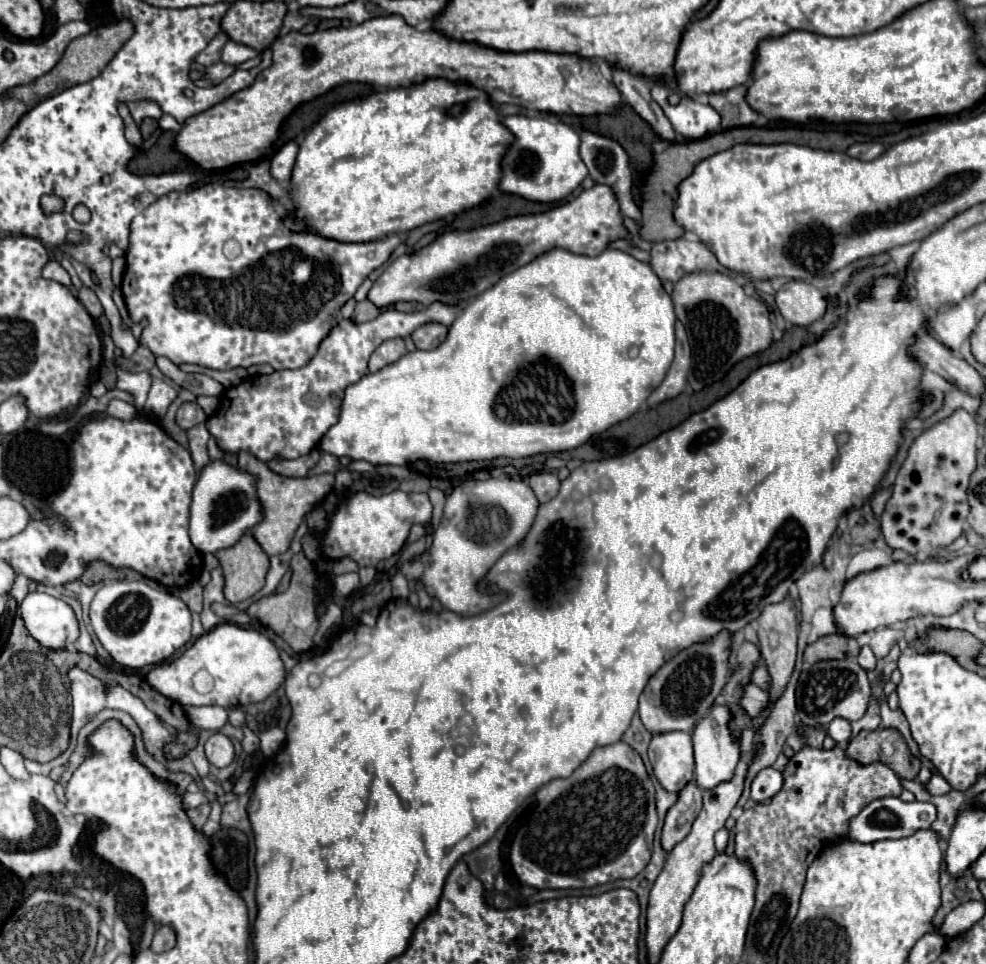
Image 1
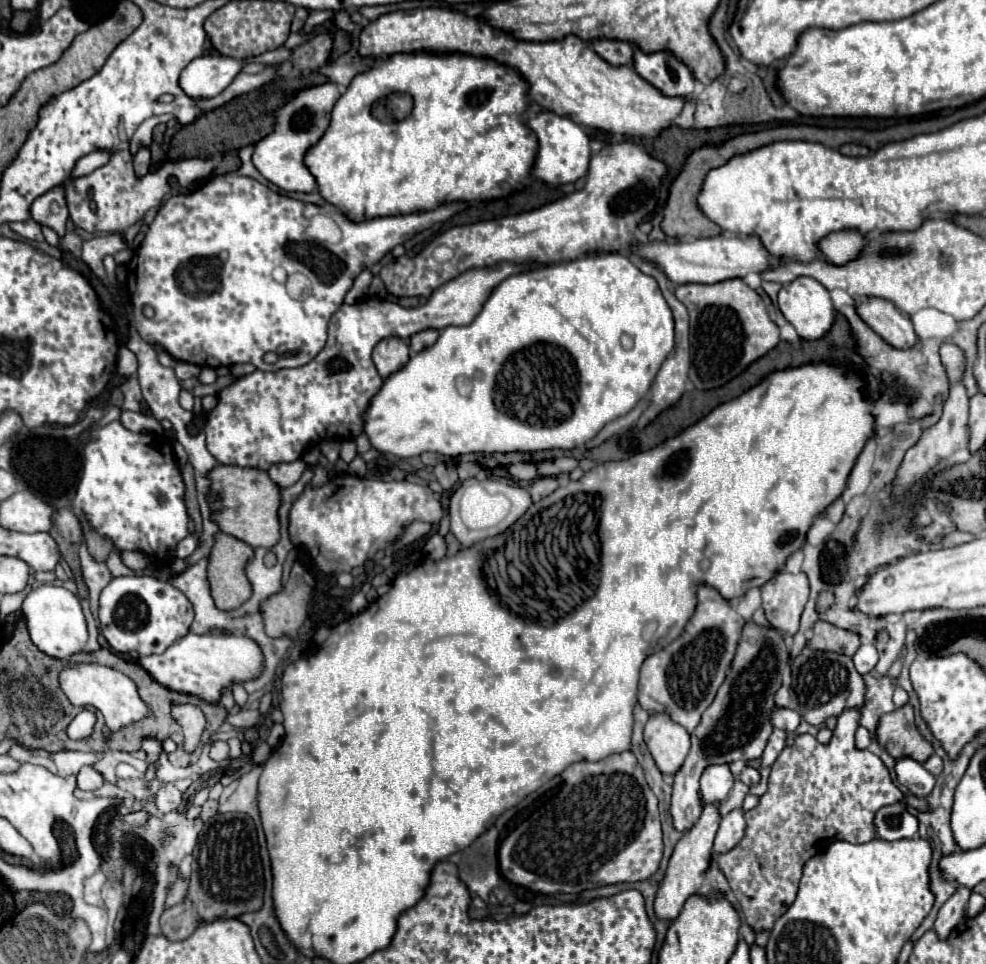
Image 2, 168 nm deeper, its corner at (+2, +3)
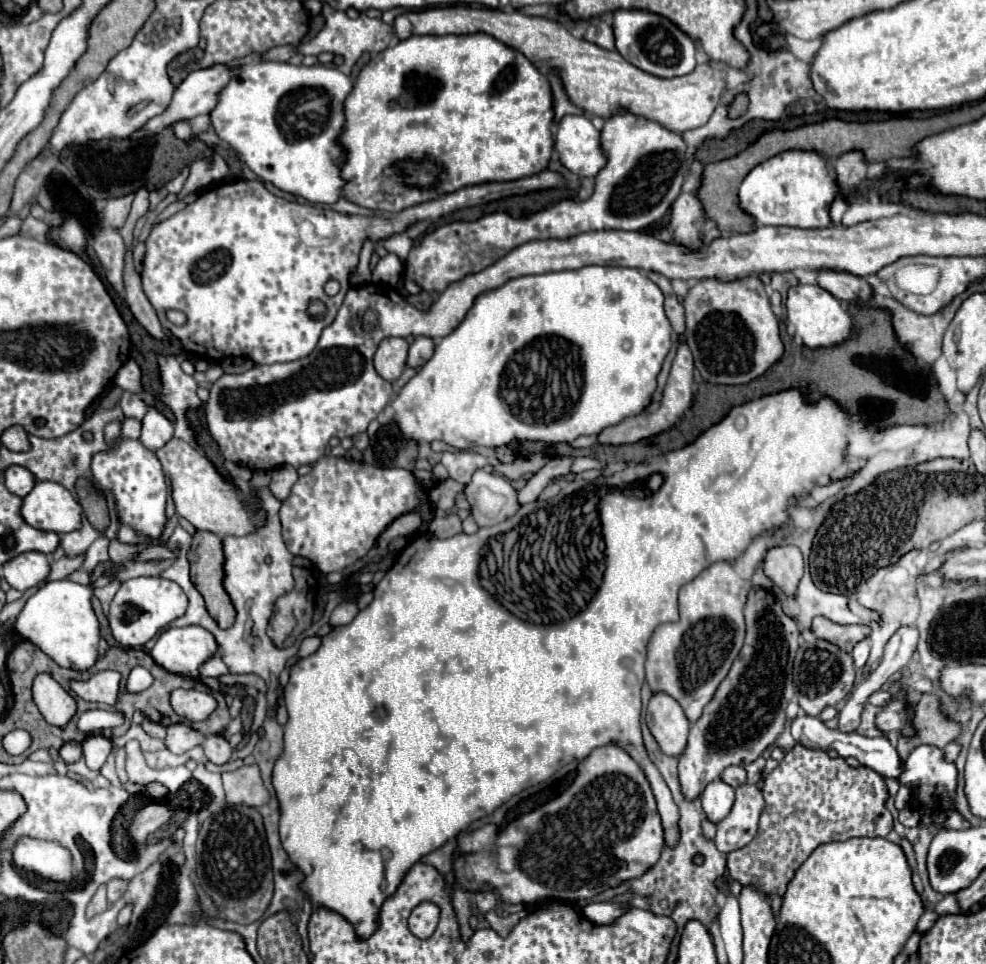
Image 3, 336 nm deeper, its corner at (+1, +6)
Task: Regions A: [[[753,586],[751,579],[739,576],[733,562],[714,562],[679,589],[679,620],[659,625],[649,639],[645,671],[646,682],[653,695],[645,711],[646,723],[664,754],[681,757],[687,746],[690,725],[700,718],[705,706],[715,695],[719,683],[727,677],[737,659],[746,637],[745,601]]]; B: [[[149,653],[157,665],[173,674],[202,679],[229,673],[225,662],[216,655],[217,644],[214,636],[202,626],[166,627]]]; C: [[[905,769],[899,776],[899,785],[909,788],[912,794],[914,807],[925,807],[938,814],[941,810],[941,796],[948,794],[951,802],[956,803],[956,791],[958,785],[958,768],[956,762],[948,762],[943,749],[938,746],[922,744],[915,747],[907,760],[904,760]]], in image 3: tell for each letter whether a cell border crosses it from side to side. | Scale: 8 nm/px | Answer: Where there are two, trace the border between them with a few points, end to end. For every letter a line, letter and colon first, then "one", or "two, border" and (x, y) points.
A: two, border (653, 693), (659, 691), (668, 693), (679, 704), (691, 723)
B: two, border (215, 655), (209, 657), (198, 668), (200, 678)
C: one

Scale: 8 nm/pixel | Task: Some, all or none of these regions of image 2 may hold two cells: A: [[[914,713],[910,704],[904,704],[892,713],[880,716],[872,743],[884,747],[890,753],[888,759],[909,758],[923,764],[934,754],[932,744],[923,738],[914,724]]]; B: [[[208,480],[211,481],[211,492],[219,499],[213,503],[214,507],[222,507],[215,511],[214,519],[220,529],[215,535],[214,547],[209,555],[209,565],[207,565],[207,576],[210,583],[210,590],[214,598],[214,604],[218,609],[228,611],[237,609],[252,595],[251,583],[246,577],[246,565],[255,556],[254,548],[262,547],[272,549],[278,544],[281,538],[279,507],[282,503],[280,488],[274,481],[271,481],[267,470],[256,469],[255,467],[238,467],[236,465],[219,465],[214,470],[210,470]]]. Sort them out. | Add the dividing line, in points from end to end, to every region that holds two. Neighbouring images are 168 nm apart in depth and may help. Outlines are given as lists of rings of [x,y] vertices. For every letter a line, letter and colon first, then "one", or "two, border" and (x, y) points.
A: one
B: two, border (220, 532), (233, 535), (253, 548)

